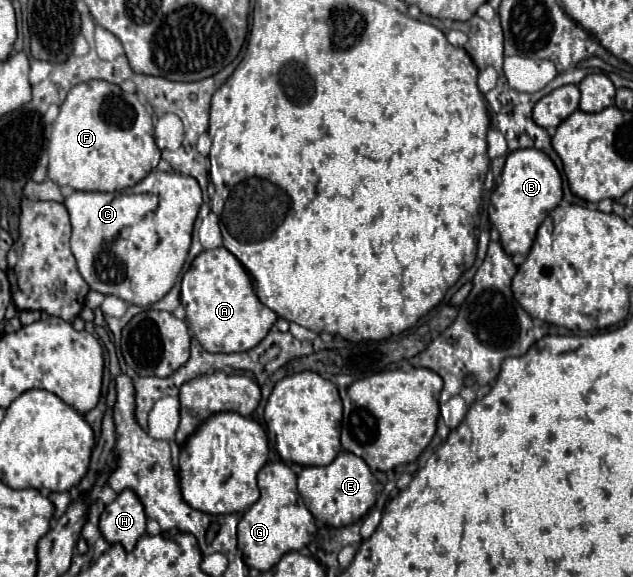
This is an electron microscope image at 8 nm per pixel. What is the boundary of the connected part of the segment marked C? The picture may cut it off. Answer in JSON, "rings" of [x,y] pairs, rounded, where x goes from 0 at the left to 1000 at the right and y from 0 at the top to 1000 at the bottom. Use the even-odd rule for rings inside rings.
{"rings":[[[239,296],[223,317],[204,328],[188,328],[179,334],[115,331],[103,345],[103,359],[115,390],[112,435],[134,490],[147,504],[191,515],[210,529],[242,529],[267,508],[295,449],[305,386],[318,359],[318,324],[305,307]]]}

